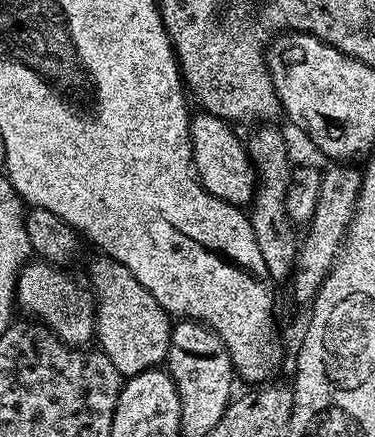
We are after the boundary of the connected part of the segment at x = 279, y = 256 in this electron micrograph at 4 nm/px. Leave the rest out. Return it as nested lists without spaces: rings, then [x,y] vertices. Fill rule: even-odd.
[[[261,123],[254,128],[257,130],[247,137],[250,161],[256,169],[256,189],[247,216],[255,231],[255,243],[259,243],[259,255],[263,255],[263,263],[269,272],[269,279],[274,283],[288,282],[292,278],[299,252],[299,233],[293,222],[289,220],[285,206],[291,172],[289,145],[285,142],[284,135],[276,129],[277,127],[273,123]]]

